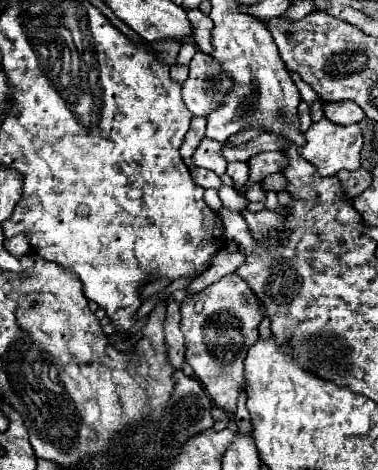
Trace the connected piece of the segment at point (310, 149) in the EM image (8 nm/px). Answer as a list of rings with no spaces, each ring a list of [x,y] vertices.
[[[326,118],[314,122],[306,132],[304,132],[306,144],[298,150],[304,160],[308,160],[320,176],[334,176],[340,170],[356,170],[360,168],[360,150],[362,150],[362,130],[358,124],[348,124],[340,126],[334,124]]]

